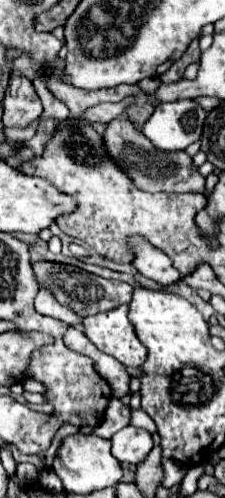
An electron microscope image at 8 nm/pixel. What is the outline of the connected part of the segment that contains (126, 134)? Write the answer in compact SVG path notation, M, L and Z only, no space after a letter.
M117 117L111 123L107 123L105 133L103 133L103 145L107 149L107 155L137 183L137 189L147 191L147 193L159 193L159 191L169 191L169 193L191 193L191 191L201 191L205 193L205 177L199 175L199 171L193 167L191 157L185 151L175 151L175 153L165 153L159 151L155 153L155 147L149 143L149 139L141 137L141 131L129 123L125 117Z

